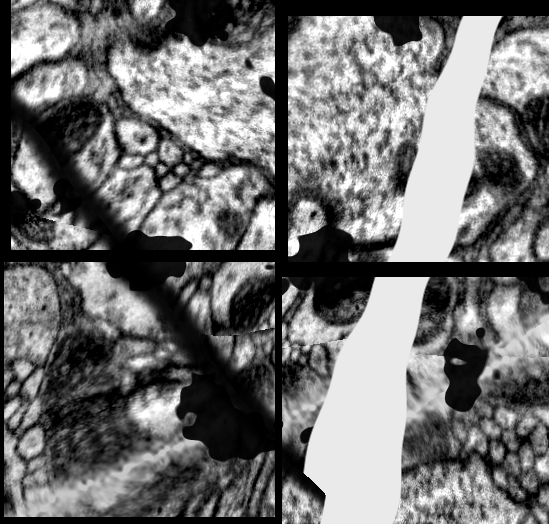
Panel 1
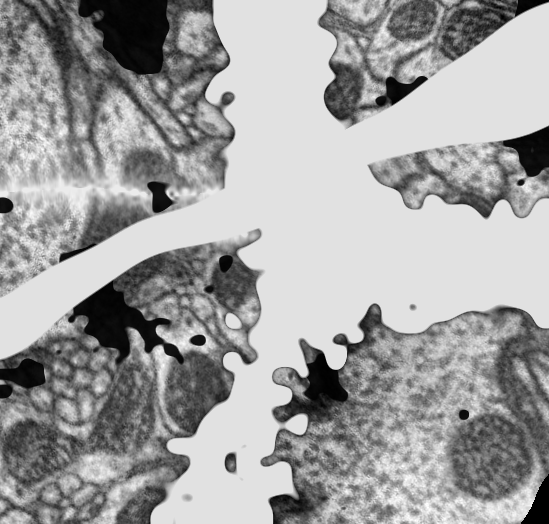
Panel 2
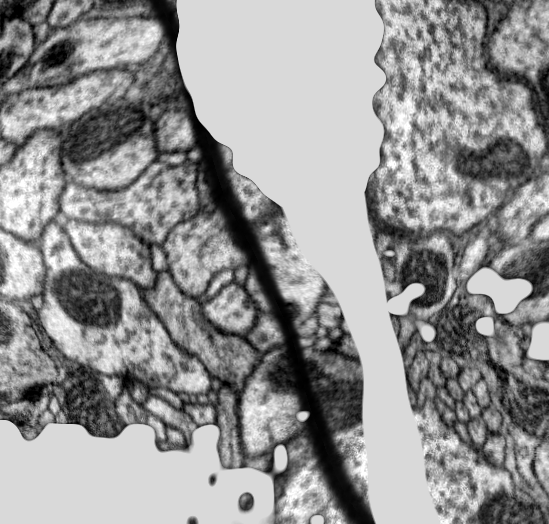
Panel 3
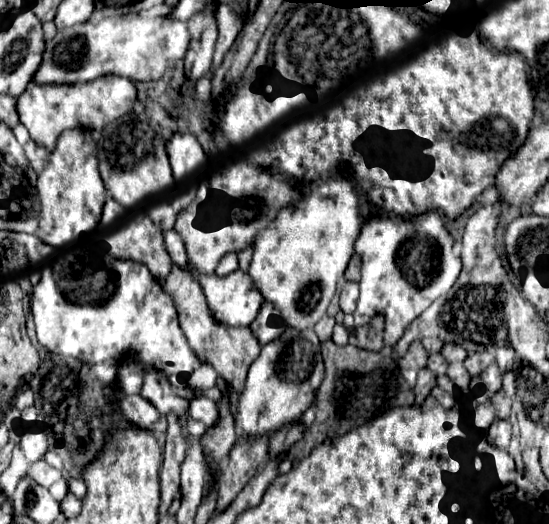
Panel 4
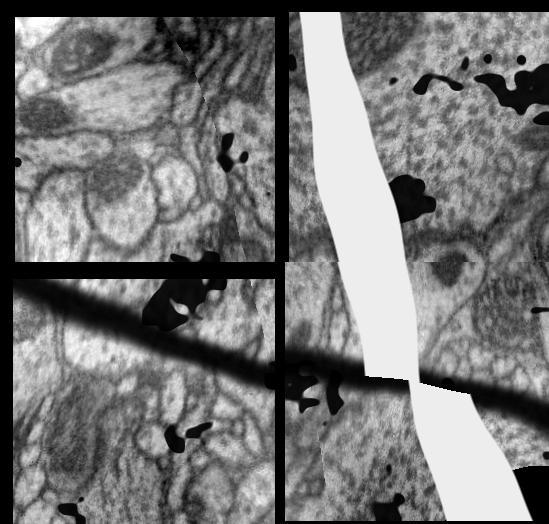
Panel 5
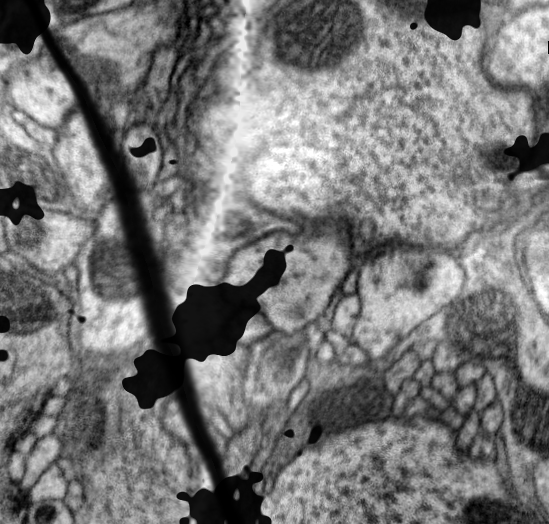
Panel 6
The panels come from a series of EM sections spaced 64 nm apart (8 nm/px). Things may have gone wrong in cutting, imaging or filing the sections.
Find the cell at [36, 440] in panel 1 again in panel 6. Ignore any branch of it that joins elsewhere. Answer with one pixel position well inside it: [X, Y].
[48, 449]

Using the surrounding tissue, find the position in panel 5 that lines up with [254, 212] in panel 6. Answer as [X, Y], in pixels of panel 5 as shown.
[267, 237]

